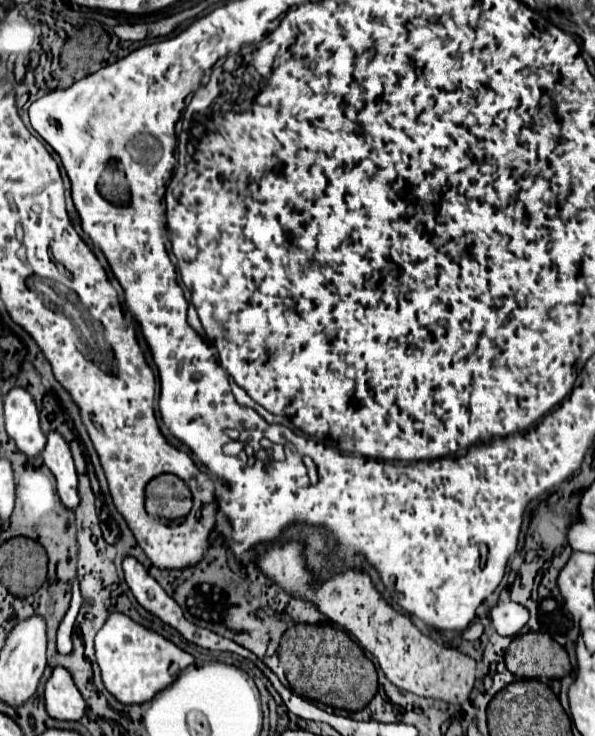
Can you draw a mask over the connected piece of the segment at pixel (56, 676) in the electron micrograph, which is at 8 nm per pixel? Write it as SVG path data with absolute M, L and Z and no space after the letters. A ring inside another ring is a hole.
M56 666L46 682L46 710L56 720L80 720L84 714L84 698L78 692L70 672Z

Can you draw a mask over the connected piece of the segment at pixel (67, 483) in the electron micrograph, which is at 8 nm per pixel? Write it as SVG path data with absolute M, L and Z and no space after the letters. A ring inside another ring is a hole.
M52 430L48 434L48 442L44 446L42 458L44 458L44 464L56 476L58 496L62 498L64 506L74 510L78 506L78 492L76 492L78 480L76 480L76 468L74 468L74 460L72 460L68 442L58 432Z

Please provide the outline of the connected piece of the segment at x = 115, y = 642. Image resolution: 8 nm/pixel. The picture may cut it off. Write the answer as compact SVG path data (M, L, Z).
M114 612L96 634L96 662L110 694L122 704L142 704L170 686L186 666L194 664L194 656L180 650L162 634L134 622L130 616Z

